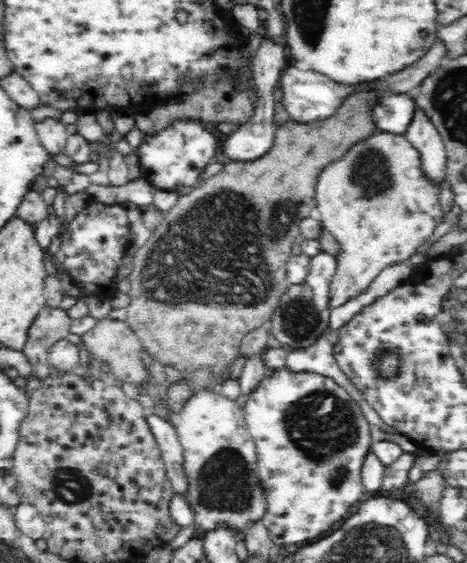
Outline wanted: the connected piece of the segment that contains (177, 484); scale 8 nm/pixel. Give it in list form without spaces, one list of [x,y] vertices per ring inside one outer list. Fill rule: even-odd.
[[[158,414],[145,417],[149,430],[153,433],[154,439],[161,449],[162,459],[165,463],[168,479],[172,484],[174,492],[184,494],[188,482],[183,470],[183,449],[179,442],[176,428],[168,419]]]

